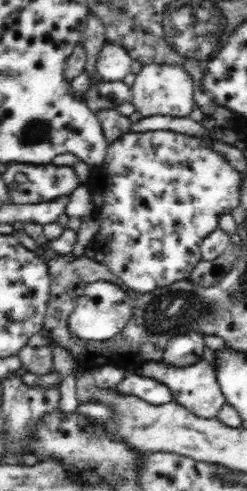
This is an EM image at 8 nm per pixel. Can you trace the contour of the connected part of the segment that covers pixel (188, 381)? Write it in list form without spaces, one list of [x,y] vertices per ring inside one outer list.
[[[203,357],[196,364],[185,367],[166,365],[160,361],[147,361],[137,370],[137,373],[165,384],[170,389],[176,403],[200,418],[217,418],[220,409],[227,403],[212,366]]]

